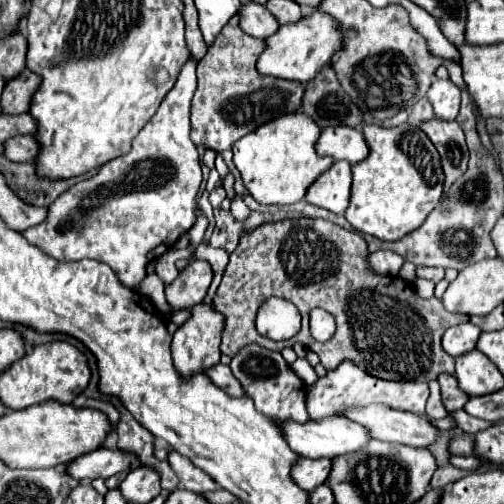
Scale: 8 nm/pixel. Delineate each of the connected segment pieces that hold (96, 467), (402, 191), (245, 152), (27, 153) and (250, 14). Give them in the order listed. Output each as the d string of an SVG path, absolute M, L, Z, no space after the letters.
M97 449L79 457L67 465L67 473L81 481L93 481L97 477L111 477L115 473L131 471L133 467L141 467L135 453L125 453L119 449Z
M409 123L397 127L365 125L363 135L369 145L369 157L351 169L351 205L345 211L345 219L361 233L369 233L381 241L395 241L421 227L439 205L443 191L439 153L421 127Z
M291 113L273 119L251 135L241 137L233 145L233 163L241 173L243 185L257 203L263 205L293 205L299 203L309 185L325 173L331 165L331 157L319 157L315 153L315 141L319 137L319 127L305 113Z
M17 135L5 141L5 155L11 161L35 161L39 149L35 135Z
M251 1L247 5L241 5L239 15L241 15L241 29L245 33L249 33L251 37L267 39L267 37L275 35L279 29L279 23L275 21L275 17L271 13L267 13L265 5Z

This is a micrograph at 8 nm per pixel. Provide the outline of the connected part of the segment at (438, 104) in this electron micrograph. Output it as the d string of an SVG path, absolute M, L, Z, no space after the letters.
M435 79L427 91L427 99L433 105L435 117L451 121L459 113L459 87L453 81Z

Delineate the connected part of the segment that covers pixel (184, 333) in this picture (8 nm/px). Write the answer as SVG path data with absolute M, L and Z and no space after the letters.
M205 303L193 307L191 313L193 313L191 319L185 325L181 325L173 335L173 345L171 345L175 369L183 379L193 377L195 373L207 373L211 367L215 367L221 361L219 343L221 343L221 331L223 331L223 315L219 315L213 307Z

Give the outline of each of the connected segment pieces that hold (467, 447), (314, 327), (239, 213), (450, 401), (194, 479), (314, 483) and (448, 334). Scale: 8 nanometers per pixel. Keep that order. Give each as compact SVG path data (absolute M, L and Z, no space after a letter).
M465 435L465 437L457 437L453 443L451 443L451 453L453 455L471 455L475 451L475 439L471 435Z
M313 309L311 311L311 333L319 341L327 341L335 331L335 321L333 317L323 311L323 309Z
M237 195L235 201L231 203L231 215L233 215L237 221L245 221L245 219L249 217L249 213L251 213L251 211L249 211L247 205L243 203L243 199Z
M439 375L439 383L441 383L441 395L443 395L443 405L449 413L457 411L457 409L463 409L465 403L469 401L469 395L463 393L457 385L457 379L453 375Z
M169 449L169 463L171 463L173 471L177 473L183 489L189 489L193 493L205 493L205 491L215 491L217 489L217 483L207 473L197 469L187 457L179 455L173 449Z
M301 459L295 463L293 477L303 489L313 491L327 481L331 473L331 459Z
M461 323L457 327L451 327L443 335L443 349L447 353L453 353L453 357L459 357L471 349L475 349L475 343L481 335L481 329L473 323Z

